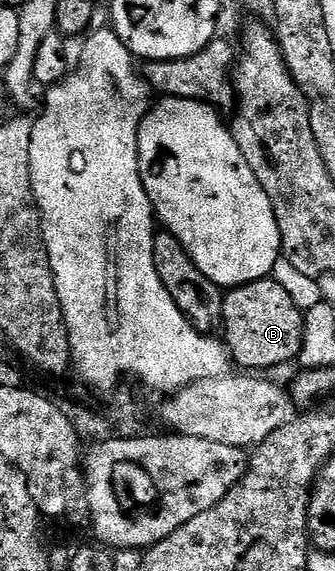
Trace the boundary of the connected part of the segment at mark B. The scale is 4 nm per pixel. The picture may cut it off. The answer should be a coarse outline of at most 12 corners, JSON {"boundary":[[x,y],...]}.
{"boundary":[[273,278],[222,297],[243,369],[297,361],[304,312]]}

